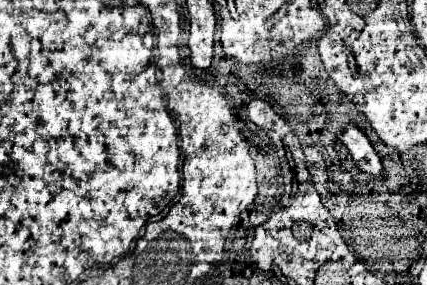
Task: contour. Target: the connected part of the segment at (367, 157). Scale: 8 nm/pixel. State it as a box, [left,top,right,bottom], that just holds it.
[342,124,384,176]

